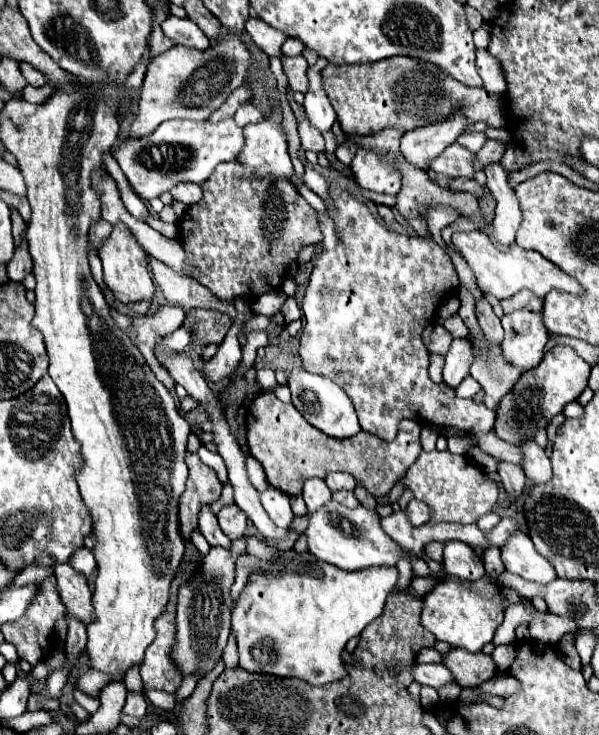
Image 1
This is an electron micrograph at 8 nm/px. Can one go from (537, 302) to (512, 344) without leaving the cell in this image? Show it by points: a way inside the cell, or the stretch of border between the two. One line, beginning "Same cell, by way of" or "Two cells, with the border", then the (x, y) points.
Two cells, with the border (505, 314), (513, 313), (513, 311), (523, 309), (530, 309), (531, 311), (542, 312)

